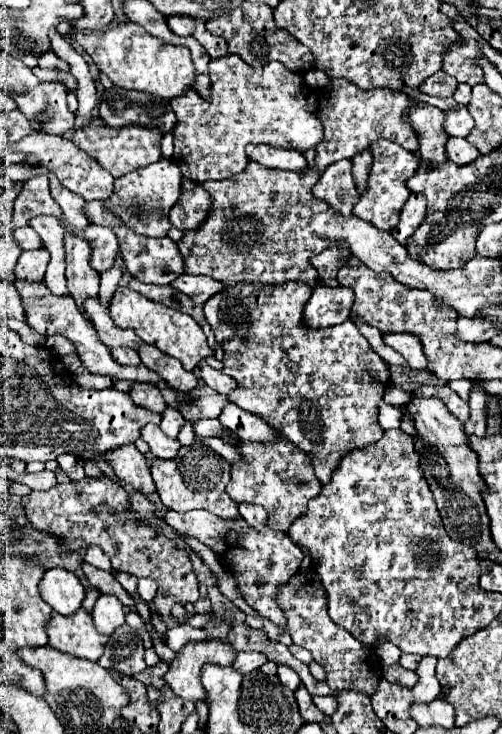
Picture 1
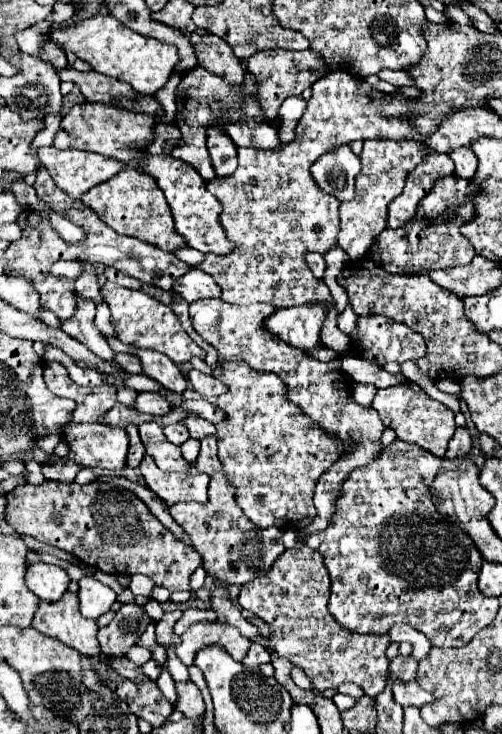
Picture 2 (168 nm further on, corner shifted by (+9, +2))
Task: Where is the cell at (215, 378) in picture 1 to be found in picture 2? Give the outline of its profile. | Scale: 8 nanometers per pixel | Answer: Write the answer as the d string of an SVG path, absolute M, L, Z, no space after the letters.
M190 369L188 379L190 379L192 387L196 389L196 393L200 393L202 397L210 397L210 395L216 395L218 397L218 395L226 393L226 387L222 385L222 381L214 379L212 375L204 375L198 369Z

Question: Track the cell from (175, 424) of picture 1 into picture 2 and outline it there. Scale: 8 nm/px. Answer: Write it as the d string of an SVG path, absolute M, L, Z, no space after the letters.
M176 423L176 425L168 425L168 427L164 427L164 435L166 435L168 441L174 443L174 445L182 445L184 441L190 439L188 427L186 427L184 423Z

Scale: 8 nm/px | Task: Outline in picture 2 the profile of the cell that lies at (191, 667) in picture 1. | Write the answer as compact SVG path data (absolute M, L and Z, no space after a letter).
M200 621L196 625L190 625L186 629L186 633L182 633L182 643L176 647L176 653L182 659L182 663L192 665L196 653L202 647L214 645L214 643L228 649L228 653L236 661L242 661L252 645L252 641L244 639L238 629L232 629L232 625L224 625L218 621L214 621L214 623Z

